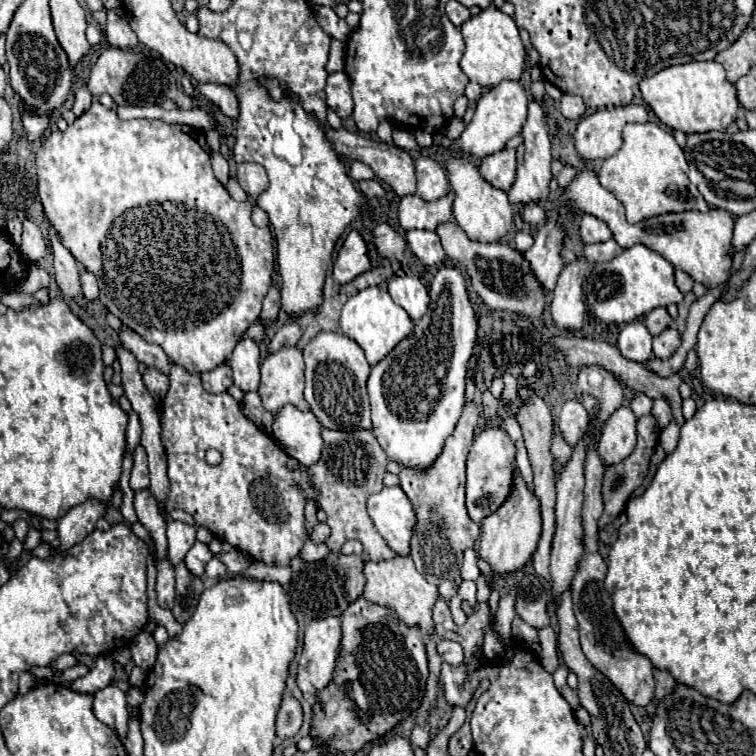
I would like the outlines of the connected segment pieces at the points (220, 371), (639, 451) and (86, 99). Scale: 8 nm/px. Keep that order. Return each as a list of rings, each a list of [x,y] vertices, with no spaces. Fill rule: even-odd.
[[[221,364],[215,370],[205,372],[201,376],[201,380],[203,380],[203,388],[207,392],[213,392],[213,394],[225,392],[233,384],[233,380],[231,380],[231,368],[227,364]]]
[[[651,414],[647,416],[641,416],[637,420],[637,446],[635,450],[625,458],[621,460],[619,464],[611,464],[605,468],[605,476],[603,476],[603,502],[605,502],[605,510],[599,518],[599,528],[605,528],[607,524],[611,524],[623,510],[627,498],[631,496],[631,492],[641,486],[643,478],[647,476],[647,468],[649,468],[649,458],[653,454],[653,448],[657,444],[657,436],[655,436],[655,418]]]
[[[83,84],[83,86],[79,88],[79,92],[75,94],[75,102],[73,102],[73,112],[75,112],[75,116],[81,116],[83,112],[87,112],[89,106],[91,106],[91,94],[89,94],[87,86]]]

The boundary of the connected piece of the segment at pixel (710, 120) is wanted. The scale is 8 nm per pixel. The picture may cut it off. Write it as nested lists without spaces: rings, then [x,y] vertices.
[[[689,62],[663,68],[657,74],[643,78],[639,90],[643,100],[665,126],[685,134],[709,130],[725,132],[735,122],[739,110],[737,90],[725,78],[725,68],[719,62]]]

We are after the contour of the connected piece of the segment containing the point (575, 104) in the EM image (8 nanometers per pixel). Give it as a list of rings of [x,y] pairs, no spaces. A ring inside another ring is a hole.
[[[563,94],[561,102],[559,102],[559,110],[565,118],[569,120],[579,120],[585,112],[585,104],[581,96],[571,96],[571,94]]]

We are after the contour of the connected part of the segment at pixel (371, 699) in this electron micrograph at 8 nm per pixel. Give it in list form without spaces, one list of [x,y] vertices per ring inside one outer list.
[[[363,596],[347,606],[347,610],[341,614],[341,620],[343,638],[339,646],[337,666],[333,672],[333,684],[331,688],[323,688],[317,692],[311,718],[311,736],[319,744],[333,746],[341,752],[359,752],[367,742],[385,736],[421,706],[429,676],[427,654],[423,644],[423,632],[419,628],[409,628],[397,618],[393,610],[377,606]]]

